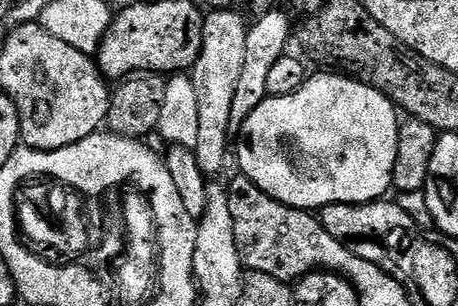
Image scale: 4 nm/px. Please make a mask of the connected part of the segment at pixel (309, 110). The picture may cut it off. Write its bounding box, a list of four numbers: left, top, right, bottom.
[236,72,400,210]

